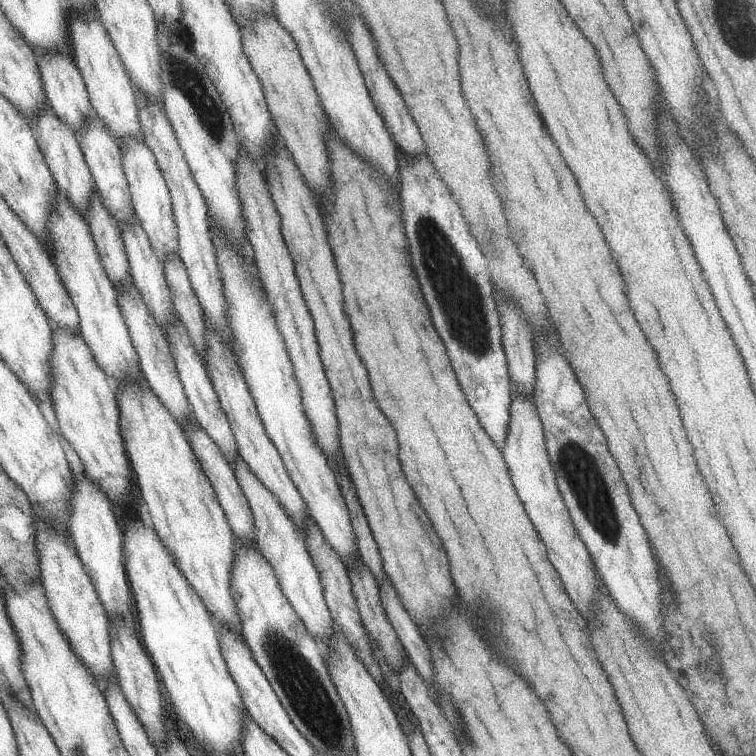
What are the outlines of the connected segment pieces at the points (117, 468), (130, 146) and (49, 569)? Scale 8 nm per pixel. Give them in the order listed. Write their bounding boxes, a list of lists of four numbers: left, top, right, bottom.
[[47,326,134,509],[120,137,179,262],[36,520,114,689]]

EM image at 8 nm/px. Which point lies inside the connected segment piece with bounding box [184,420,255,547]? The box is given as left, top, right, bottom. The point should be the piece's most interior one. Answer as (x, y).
(218, 470)

